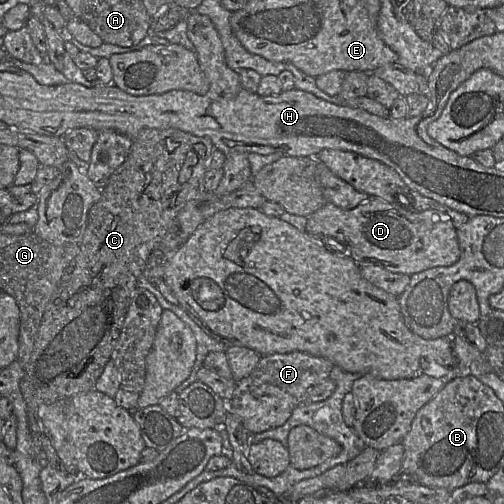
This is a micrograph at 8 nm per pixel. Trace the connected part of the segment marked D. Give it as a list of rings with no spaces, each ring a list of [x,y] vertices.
[[[377,197],[352,209],[326,203],[308,216],[305,230],[311,236],[330,236],[336,240],[334,244],[345,244],[347,255],[359,265],[377,265],[410,276],[436,266],[451,266],[461,255],[456,228],[443,213],[405,210]]]

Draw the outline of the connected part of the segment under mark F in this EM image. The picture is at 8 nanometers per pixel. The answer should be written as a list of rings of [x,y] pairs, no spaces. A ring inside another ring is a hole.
[[[298,351],[262,356],[253,372],[237,381],[233,397],[227,401],[228,411],[239,416],[243,425],[251,434],[281,426],[289,419],[293,410],[305,401],[308,389],[328,378],[333,367],[333,363],[325,358]]]

